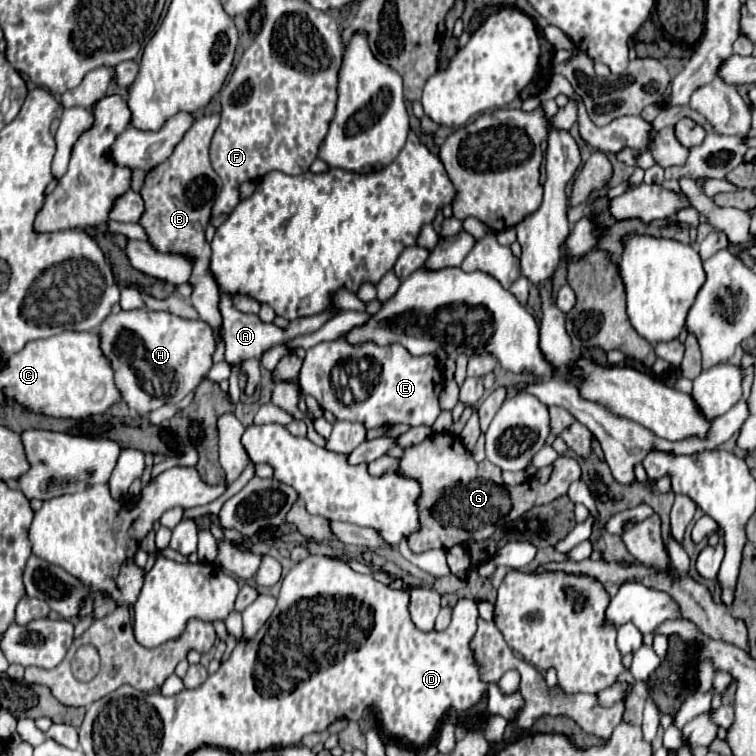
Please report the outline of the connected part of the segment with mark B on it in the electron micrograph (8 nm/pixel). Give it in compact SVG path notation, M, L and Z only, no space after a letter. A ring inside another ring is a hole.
M219 114L201 116L193 122L193 126L185 132L181 142L175 146L171 156L147 172L141 198L145 202L145 212L139 218L149 244L157 252L165 254L181 254L193 262L193 272L189 284L193 286L191 304L199 312L199 318L213 328L215 342L221 342L221 312L219 312L219 286L209 272L211 248L205 240L205 228L209 226L211 208L215 202L215 194L221 190L221 178L211 168L209 162L209 144L219 126Z

